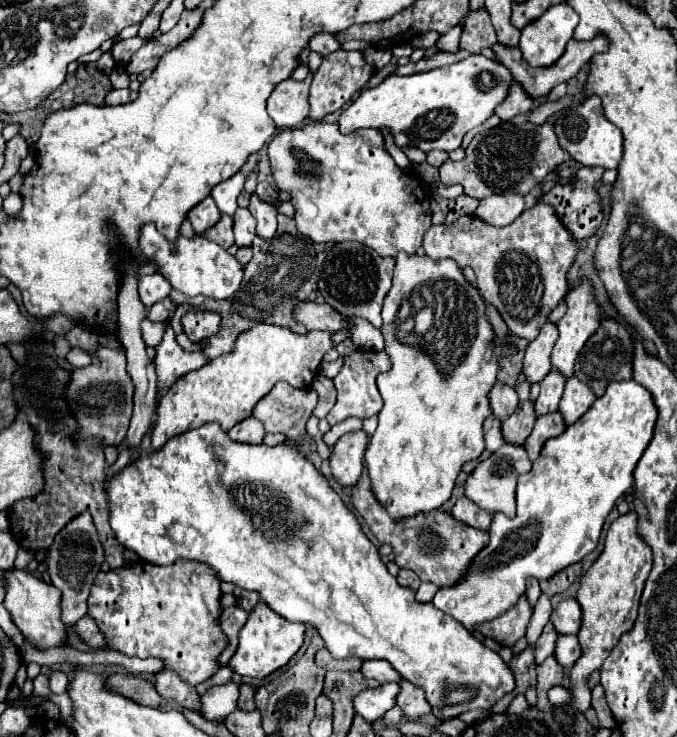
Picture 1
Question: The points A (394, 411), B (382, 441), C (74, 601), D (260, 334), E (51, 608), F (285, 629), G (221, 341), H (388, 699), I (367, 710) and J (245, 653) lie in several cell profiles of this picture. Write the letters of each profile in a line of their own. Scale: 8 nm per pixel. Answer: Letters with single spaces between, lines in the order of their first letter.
A B
C
D
E
F J
G
H I

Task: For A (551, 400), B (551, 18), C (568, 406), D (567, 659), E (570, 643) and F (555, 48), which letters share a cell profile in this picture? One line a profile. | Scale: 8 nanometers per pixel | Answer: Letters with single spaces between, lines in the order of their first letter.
A
B F
C
D E

